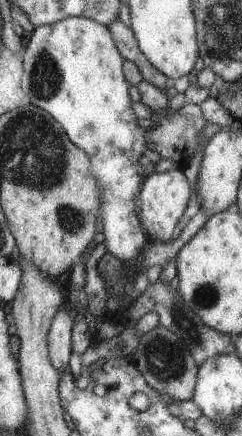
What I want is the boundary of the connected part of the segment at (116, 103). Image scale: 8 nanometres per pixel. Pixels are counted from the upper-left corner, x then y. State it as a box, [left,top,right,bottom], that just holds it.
[21,16,161,261]

